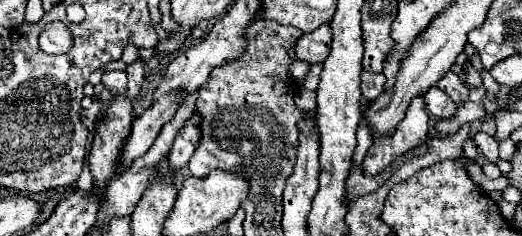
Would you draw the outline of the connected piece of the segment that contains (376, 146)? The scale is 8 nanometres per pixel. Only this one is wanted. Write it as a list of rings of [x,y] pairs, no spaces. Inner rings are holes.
[[[416,96],[410,102],[404,120],[396,126],[394,134],[374,138],[366,158],[362,162],[364,172],[366,174],[378,174],[394,158],[402,156],[410,148],[418,146],[428,136],[428,120],[430,120],[430,116],[426,110],[426,102],[422,100],[422,96]]]

